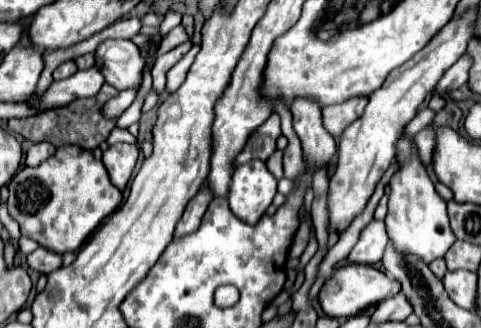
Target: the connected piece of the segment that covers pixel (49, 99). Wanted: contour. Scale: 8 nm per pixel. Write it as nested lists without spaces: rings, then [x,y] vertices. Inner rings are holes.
[[[89,67],[85,71],[77,71],[73,77],[63,79],[63,81],[53,81],[51,87],[47,89],[47,93],[43,95],[43,101],[35,103],[33,99],[29,101],[31,107],[43,107],[43,109],[51,109],[51,107],[63,107],[75,99],[81,97],[93,97],[99,93],[101,85],[105,83],[105,77],[101,73],[99,67]]]

